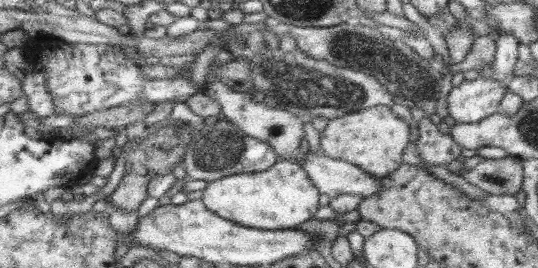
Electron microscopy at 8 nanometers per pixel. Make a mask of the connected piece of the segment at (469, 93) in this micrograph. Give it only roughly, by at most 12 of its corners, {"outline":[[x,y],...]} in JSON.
{"outline":[[486,77],[447,93],[448,115],[475,123],[498,111],[505,87]]}

